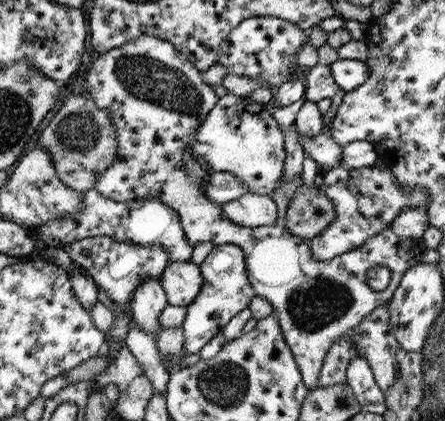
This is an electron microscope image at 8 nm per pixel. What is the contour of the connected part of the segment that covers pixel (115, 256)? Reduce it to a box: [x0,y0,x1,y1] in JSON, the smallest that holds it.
[63,236,170,364]

